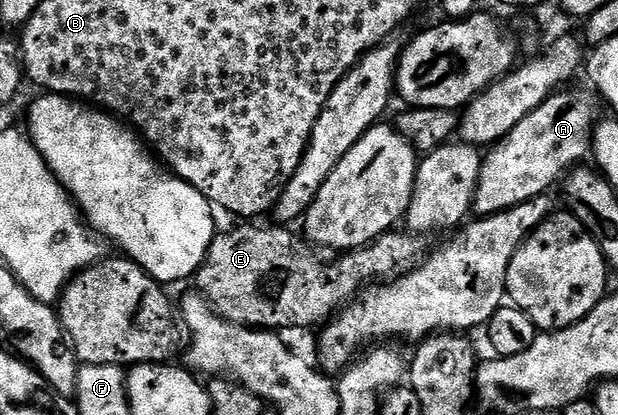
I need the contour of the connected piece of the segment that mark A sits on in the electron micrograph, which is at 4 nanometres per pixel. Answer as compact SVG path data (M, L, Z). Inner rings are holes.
M560 90L549 96L545 104L526 114L526 118L514 126L516 140L501 140L489 151L492 153L484 156L474 201L477 209L492 210L524 204L534 194L543 193L548 180L559 181L583 161L580 160L583 156L589 155L590 133L598 123L596 108L590 97L568 91ZM524 156L528 160L524 160ZM516 164L520 164L520 168Z

